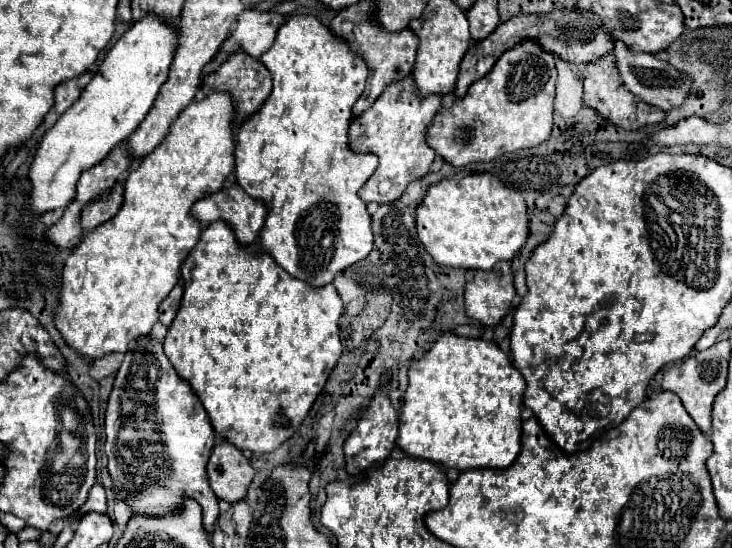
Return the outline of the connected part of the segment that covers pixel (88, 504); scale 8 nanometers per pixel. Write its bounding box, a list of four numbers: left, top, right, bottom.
[79,481,107,515]

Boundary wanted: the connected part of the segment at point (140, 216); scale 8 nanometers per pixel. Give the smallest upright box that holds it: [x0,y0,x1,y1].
[55,93,235,359]

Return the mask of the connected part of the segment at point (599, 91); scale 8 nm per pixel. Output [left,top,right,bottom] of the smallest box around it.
[585,55,665,131]

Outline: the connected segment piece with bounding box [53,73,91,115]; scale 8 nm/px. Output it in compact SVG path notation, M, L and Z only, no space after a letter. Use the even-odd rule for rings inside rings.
M83 73L83 75L79 75L79 77L75 77L75 79L67 79L67 81L59 83L59 85L55 87L55 107L53 107L53 109L55 109L59 115L63 115L71 105L77 103L81 91L85 89L85 85L87 85L89 81L91 81L91 75L89 75L89 73Z

